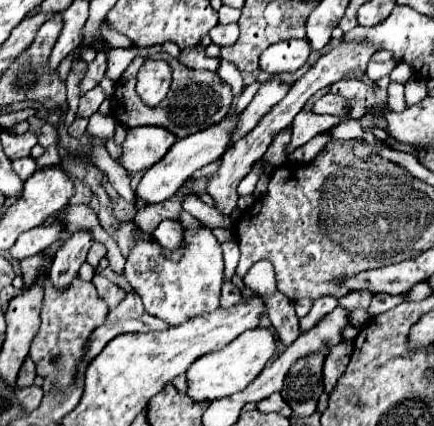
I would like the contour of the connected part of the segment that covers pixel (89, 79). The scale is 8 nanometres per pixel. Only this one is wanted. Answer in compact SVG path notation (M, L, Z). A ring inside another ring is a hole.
M97 52L95 60L87 64L85 76L79 82L79 96L83 96L85 92L89 92L91 88L95 88L103 80L105 68L107 68L107 56L105 56L105 52Z

